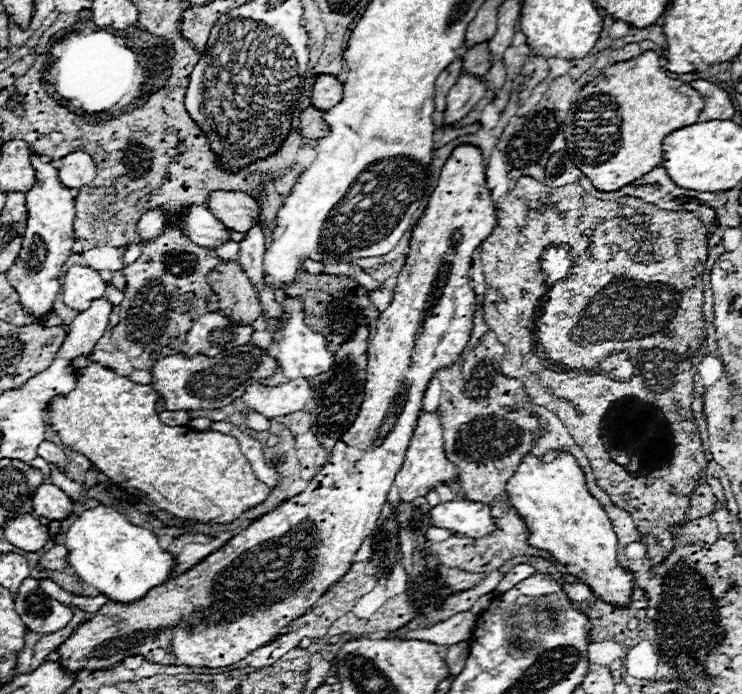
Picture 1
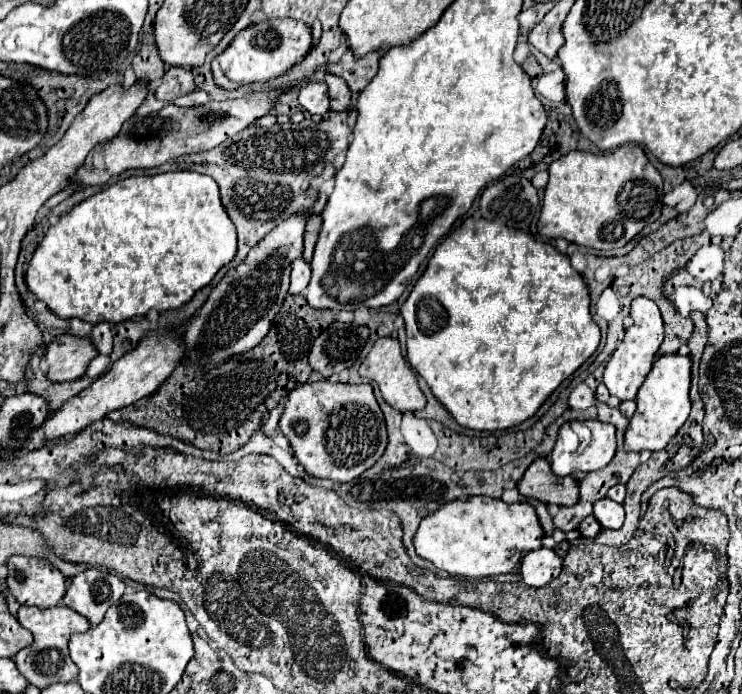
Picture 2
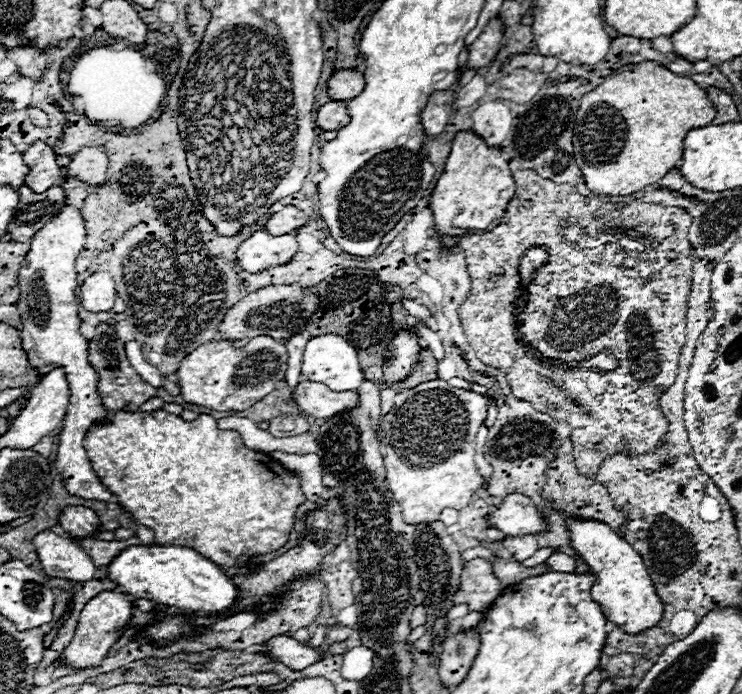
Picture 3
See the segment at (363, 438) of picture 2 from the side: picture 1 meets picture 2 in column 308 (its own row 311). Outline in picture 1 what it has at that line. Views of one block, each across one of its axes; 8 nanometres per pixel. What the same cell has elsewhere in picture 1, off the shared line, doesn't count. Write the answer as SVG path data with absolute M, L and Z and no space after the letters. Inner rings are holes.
M458 146L440 172L440 182L428 200L424 216L412 228L410 252L398 274L392 302L372 328L360 412L352 428L348 428L348 432L334 444L324 468L312 478L302 494L260 516L250 528L230 538L192 570L152 588L138 602L106 602L88 622L80 624L60 648L56 648L58 662L66 672L78 674L84 670L94 672L112 668L136 654L144 656L148 662L168 666L230 666L280 636L284 626L294 618L304 616L332 584L348 574L354 554L374 530L376 520L388 502L388 492L404 462L428 382L438 370L452 366L470 340L478 304L478 296L468 276L472 268L472 252L490 236L494 226L496 212L486 188L484 158L476 146Z

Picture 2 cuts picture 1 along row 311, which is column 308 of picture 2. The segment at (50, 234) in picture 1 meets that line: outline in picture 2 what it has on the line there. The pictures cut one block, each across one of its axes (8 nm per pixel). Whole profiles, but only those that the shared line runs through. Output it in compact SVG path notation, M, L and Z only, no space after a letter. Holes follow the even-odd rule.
M268 18L236 34L230 46L212 60L214 82L224 90L234 90L244 84L264 84L266 80L282 76L288 68L300 62L312 48L312 30L306 22L290 18Z

